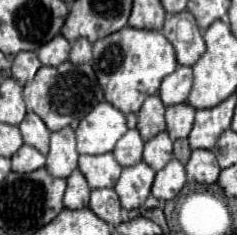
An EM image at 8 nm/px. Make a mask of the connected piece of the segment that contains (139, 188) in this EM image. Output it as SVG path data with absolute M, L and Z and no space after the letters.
M145 162L123 168L123 172L115 184L115 192L121 200L121 206L125 210L139 208L151 194L153 178L155 178L155 170L151 166L147 166Z

